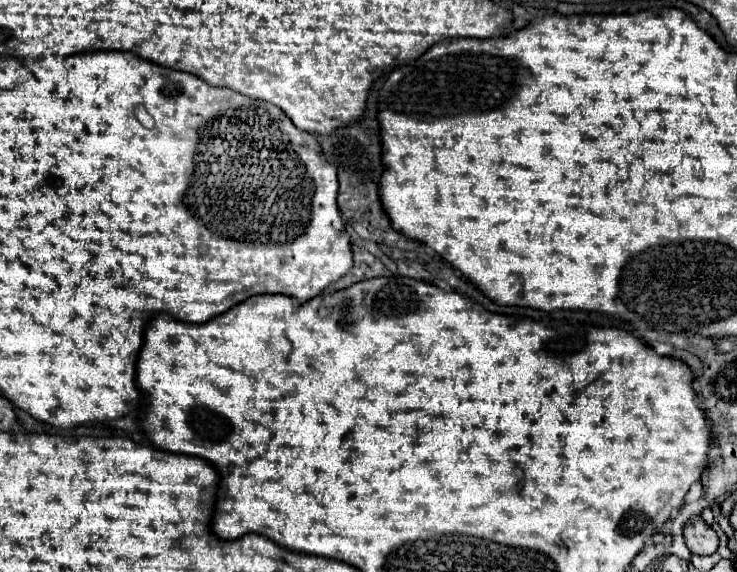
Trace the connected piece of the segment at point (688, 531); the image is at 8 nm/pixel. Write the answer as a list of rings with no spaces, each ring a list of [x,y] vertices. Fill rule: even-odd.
[[[692,516],[684,526],[684,540],[692,554],[714,554],[718,550],[718,536],[716,532],[700,518]]]

